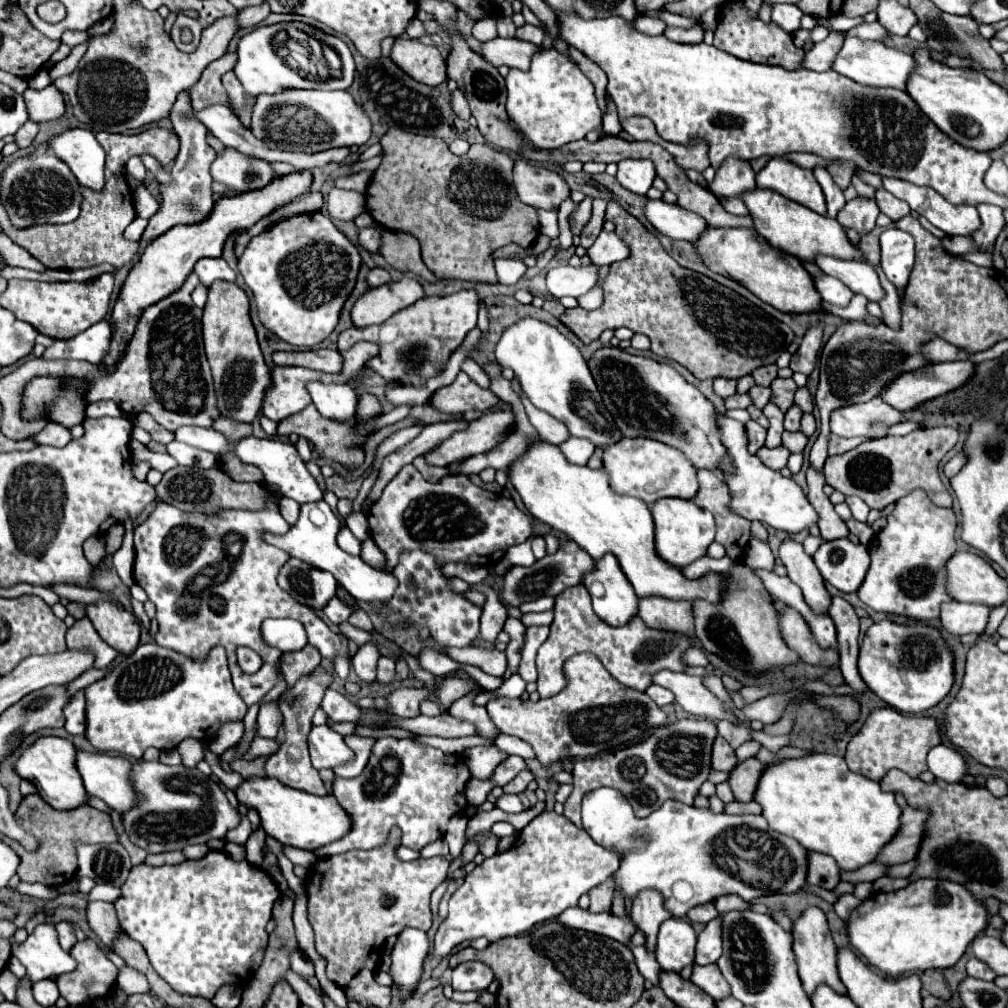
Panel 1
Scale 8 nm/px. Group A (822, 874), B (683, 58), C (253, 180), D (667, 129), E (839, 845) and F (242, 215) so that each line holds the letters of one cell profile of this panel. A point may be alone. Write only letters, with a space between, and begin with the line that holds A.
A
B D
C
E
F

